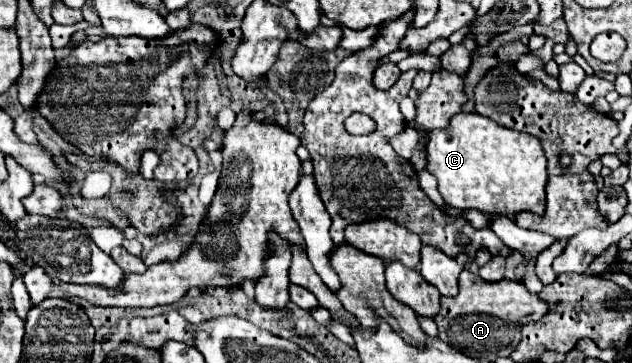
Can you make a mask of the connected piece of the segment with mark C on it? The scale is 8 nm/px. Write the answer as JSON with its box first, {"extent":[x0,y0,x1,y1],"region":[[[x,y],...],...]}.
{"extent":[427,113,547,217],"region":[[[457,113],[451,117],[445,129],[433,129],[427,141],[429,165],[427,169],[437,177],[439,193],[445,203],[459,209],[477,209],[485,215],[509,215],[515,217],[521,211],[541,215],[545,211],[545,185],[547,185],[547,157],[541,141],[517,129],[505,129],[495,121],[477,113]]]}

